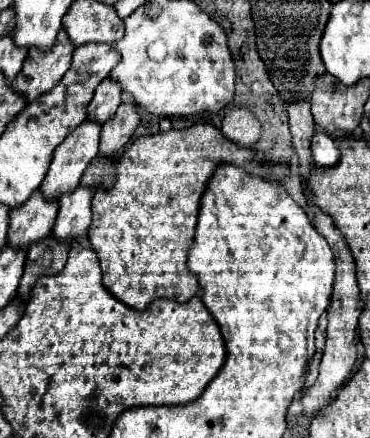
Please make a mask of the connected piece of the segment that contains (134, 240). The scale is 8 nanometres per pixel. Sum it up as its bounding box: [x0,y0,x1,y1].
[89,124,289,310]

